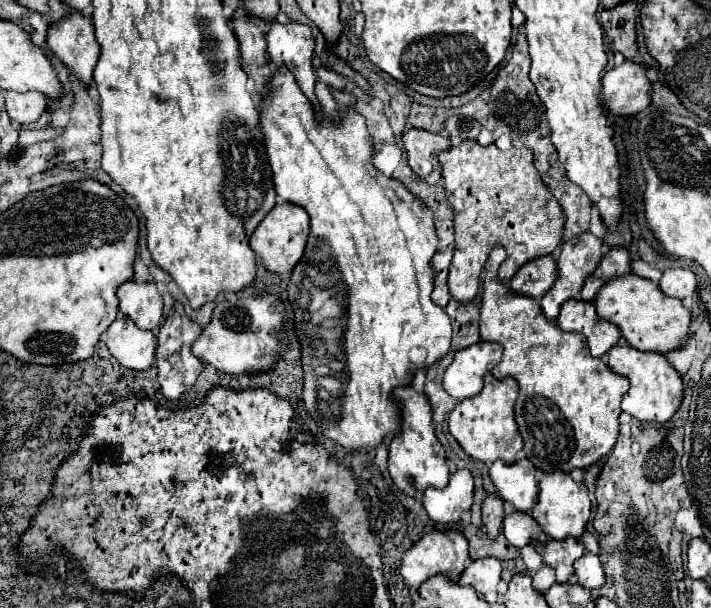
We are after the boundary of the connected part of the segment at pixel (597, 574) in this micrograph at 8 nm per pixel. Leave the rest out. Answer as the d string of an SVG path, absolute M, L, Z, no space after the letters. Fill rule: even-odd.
M585 553L581 559L575 561L573 575L577 577L577 583L583 585L585 589L595 589L595 587L601 587L605 583L601 559L599 559L599 555L593 555L593 553Z

